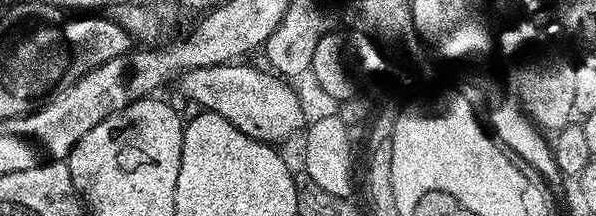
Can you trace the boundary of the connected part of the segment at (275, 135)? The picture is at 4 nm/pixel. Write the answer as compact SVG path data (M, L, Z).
M245 63L193 67L179 74L177 84L193 104L199 105L195 107L229 119L233 127L258 141L280 143L293 136L299 128L300 132L305 125L303 105L298 95L287 86L290 84L266 68L241 64Z

